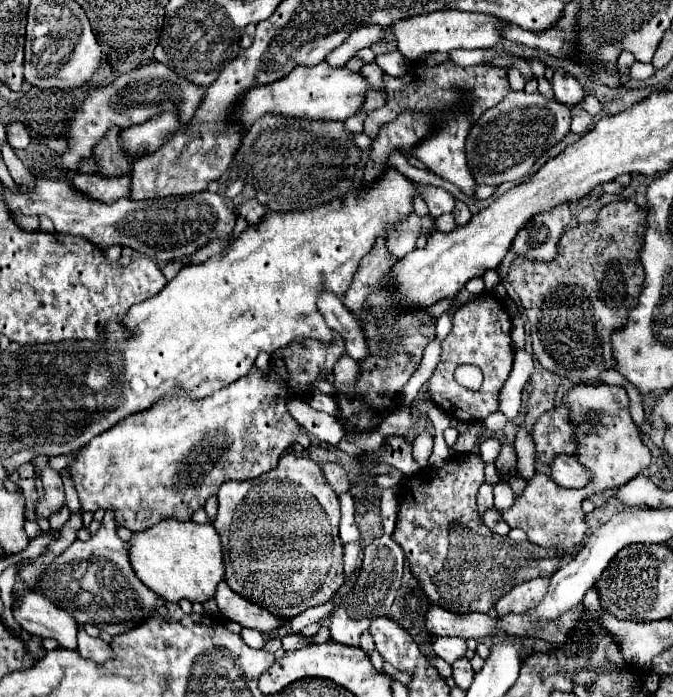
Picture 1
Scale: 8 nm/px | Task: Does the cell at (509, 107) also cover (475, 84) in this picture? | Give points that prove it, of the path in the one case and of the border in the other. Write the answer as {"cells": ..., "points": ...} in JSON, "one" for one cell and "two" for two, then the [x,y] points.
{"cells":"two","points":[[466,144],[466,138],[472,124],[476,123],[477,119],[480,119],[487,109],[492,109],[495,105],[498,105],[512,91]]}

